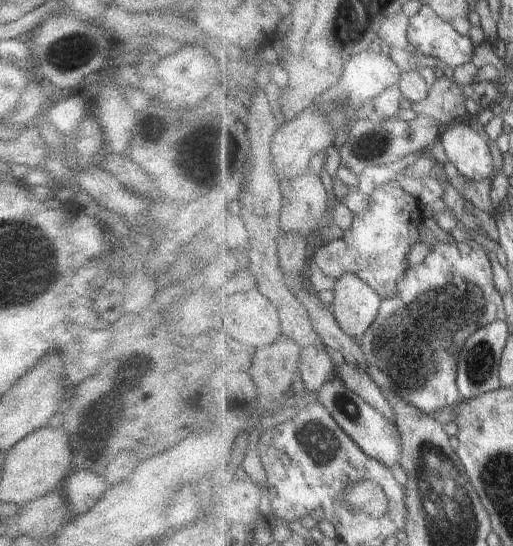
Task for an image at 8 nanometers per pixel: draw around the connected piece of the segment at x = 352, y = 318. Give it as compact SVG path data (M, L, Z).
M347 274L338 280L332 308L341 329L355 338L363 337L380 317L383 296L358 275Z

